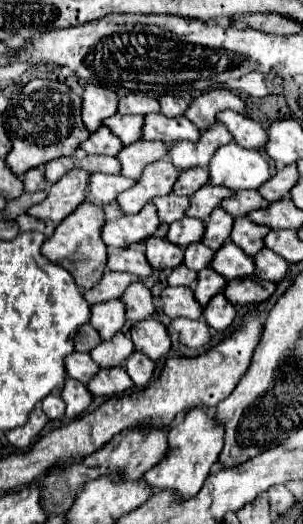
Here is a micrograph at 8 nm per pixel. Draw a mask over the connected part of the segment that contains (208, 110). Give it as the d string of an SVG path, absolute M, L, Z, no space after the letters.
M221 88L221 90L207 90L199 98L195 98L189 110L185 112L185 118L191 118L191 122L203 132L217 122L217 114L221 110L235 110L239 114L247 114L245 102L237 94Z

